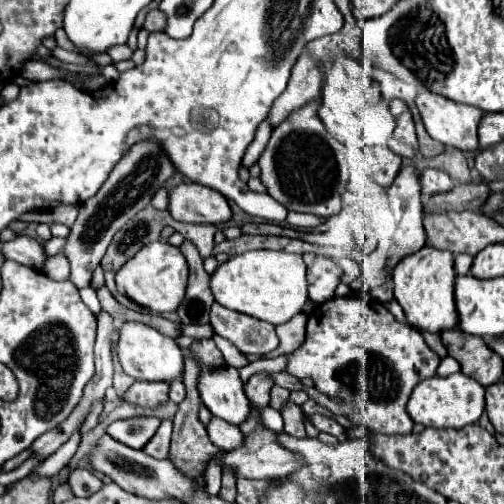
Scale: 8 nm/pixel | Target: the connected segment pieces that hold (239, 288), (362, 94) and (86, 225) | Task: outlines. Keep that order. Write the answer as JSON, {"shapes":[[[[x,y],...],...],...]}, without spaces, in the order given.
{"shapes":[[[[250,250],[220,264],[210,278],[210,288],[216,302],[222,306],[244,312],[274,326],[288,322],[302,312],[308,300],[306,266],[300,254],[276,252],[276,250]]],[[[336,58],[334,64],[324,70],[322,104],[318,110],[328,134],[342,144],[358,142],[360,146],[386,146],[394,134],[396,120],[388,110],[388,102],[382,98],[378,86],[368,78],[362,64],[352,58]]],[[[142,140],[128,148],[128,152],[120,158],[120,162],[112,168],[106,182],[100,186],[96,196],[92,196],[88,202],[80,206],[80,214],[70,228],[68,242],[64,246],[64,256],[68,258],[72,266],[72,278],[70,282],[76,288],[88,286],[94,268],[100,264],[112,236],[140,212],[146,208],[156,194],[158,188],[164,186],[164,182],[174,174],[174,166],[164,152],[162,144],[156,140]]]]}

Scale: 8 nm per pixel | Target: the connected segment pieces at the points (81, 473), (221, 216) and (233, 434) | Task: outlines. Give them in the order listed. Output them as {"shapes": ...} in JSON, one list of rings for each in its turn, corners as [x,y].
{"shapes":[[[[76,468],[68,478],[74,496],[90,496],[96,490],[102,488],[102,480],[96,476],[94,470],[88,468]]],[[[196,182],[170,190],[168,210],[176,220],[192,224],[224,224],[232,216],[228,200],[220,192]]],[[[212,418],[212,422],[208,424],[208,438],[214,446],[218,446],[220,450],[236,450],[240,446],[244,446],[244,434],[240,432],[238,426],[232,426],[232,424],[226,424],[226,422],[220,422],[220,418]]]]}

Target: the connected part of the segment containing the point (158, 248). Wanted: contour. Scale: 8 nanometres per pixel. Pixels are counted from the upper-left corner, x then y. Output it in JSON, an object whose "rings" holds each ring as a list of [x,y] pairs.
{"rings":[[[152,242],[144,246],[134,258],[130,258],[124,268],[116,274],[118,292],[132,298],[136,304],[144,306],[150,312],[176,312],[184,300],[188,288],[188,264],[184,262],[182,252],[168,242]]]}

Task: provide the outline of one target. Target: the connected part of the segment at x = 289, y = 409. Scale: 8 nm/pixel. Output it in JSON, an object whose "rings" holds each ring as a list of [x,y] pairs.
{"rings":[[[286,402],[280,410],[282,418],[284,418],[284,432],[292,434],[292,436],[306,436],[304,425],[304,412],[300,406],[296,406],[294,402]]]}

